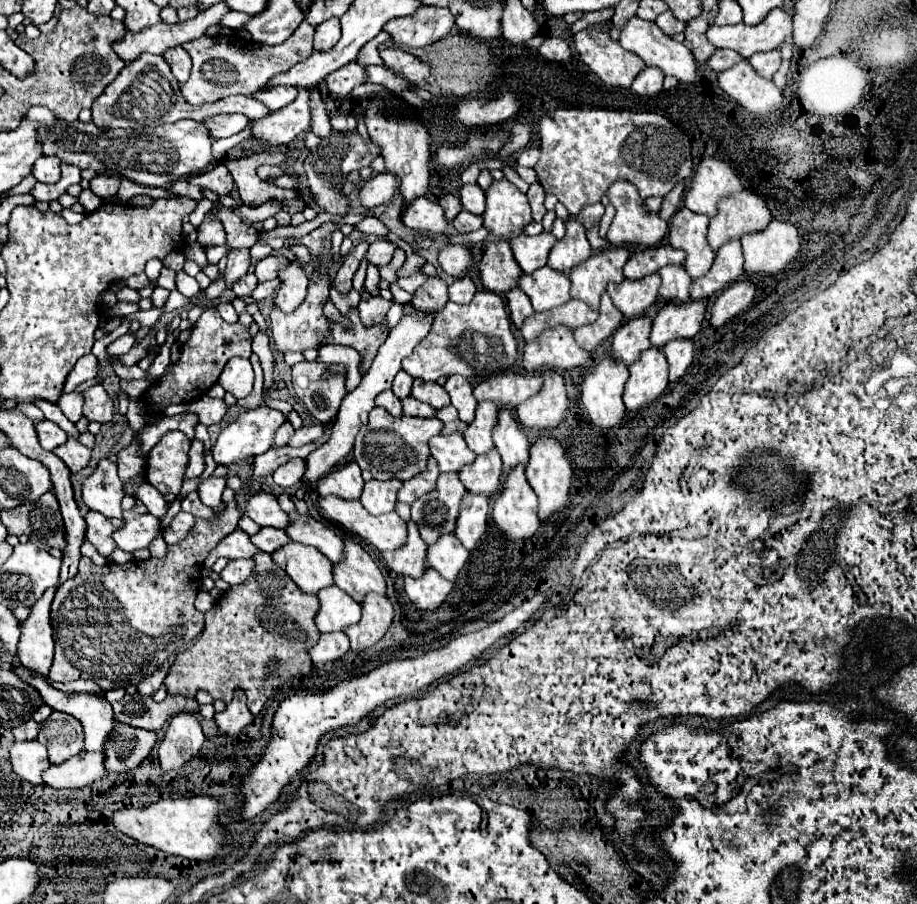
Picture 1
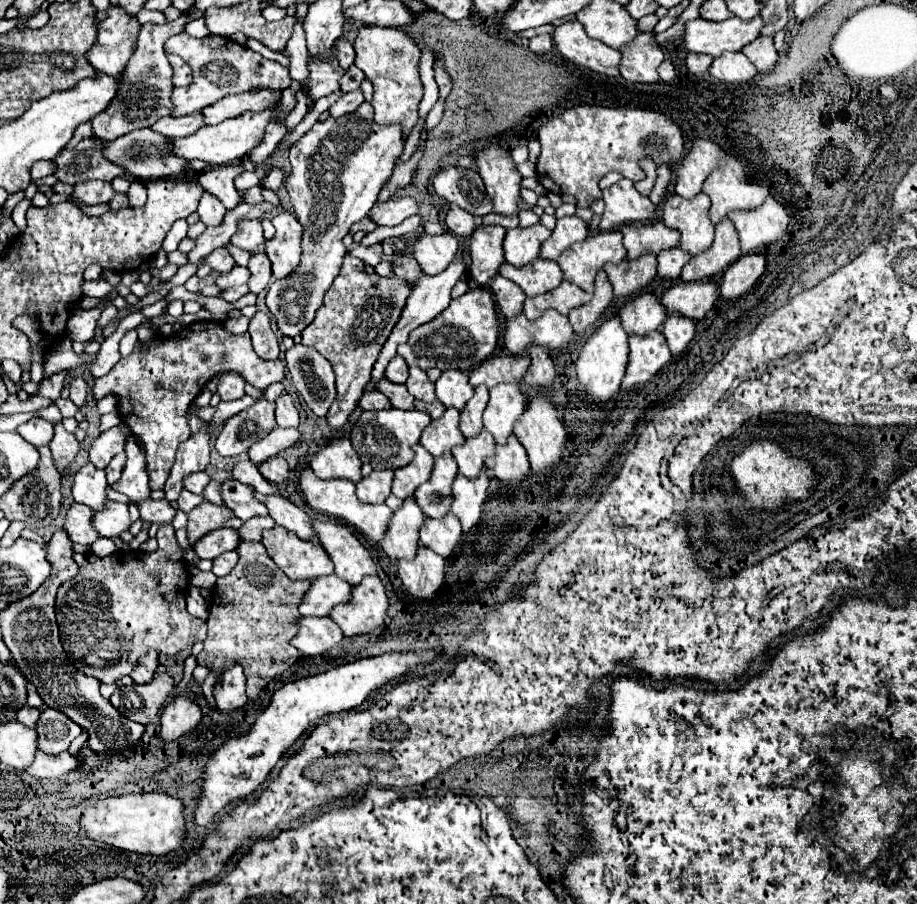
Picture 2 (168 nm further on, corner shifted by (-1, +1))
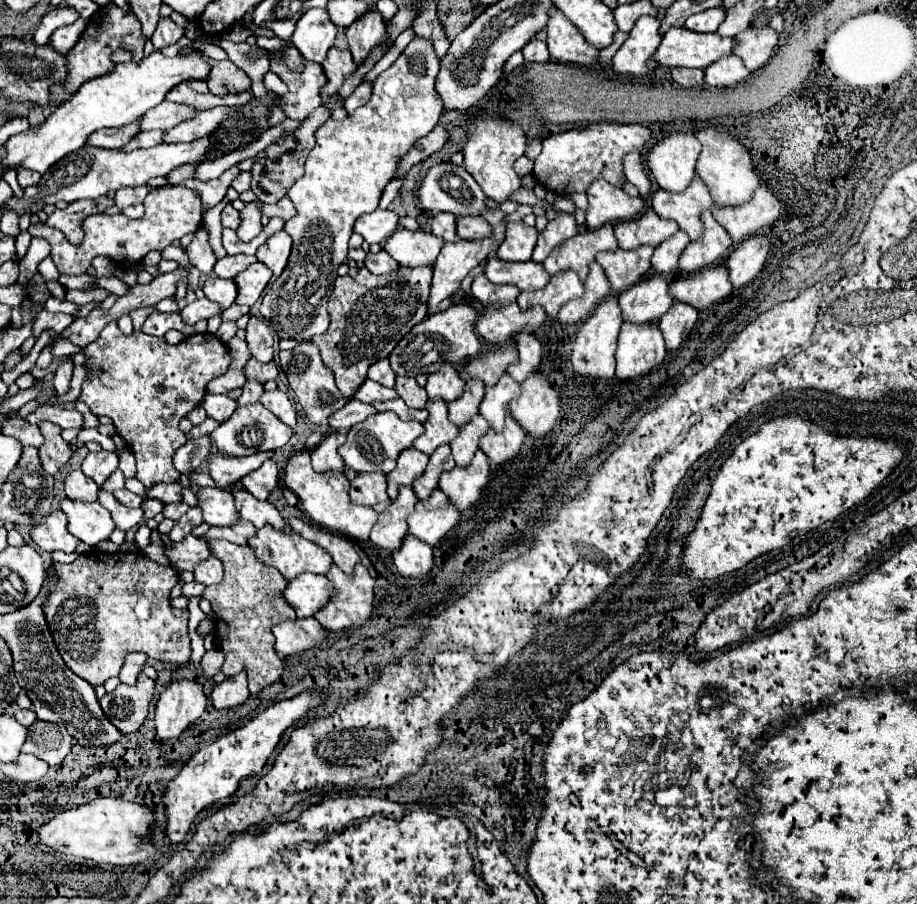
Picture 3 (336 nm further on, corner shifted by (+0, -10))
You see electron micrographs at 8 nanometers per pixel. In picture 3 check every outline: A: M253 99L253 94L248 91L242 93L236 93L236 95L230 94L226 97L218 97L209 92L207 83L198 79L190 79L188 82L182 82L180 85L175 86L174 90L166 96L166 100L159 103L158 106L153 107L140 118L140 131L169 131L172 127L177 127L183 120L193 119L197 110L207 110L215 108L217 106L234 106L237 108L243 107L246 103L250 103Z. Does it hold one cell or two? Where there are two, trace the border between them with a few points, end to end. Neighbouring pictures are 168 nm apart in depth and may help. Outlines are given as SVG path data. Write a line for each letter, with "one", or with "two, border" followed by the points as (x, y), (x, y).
A: two, border (166, 100), (191, 105), (196, 110)

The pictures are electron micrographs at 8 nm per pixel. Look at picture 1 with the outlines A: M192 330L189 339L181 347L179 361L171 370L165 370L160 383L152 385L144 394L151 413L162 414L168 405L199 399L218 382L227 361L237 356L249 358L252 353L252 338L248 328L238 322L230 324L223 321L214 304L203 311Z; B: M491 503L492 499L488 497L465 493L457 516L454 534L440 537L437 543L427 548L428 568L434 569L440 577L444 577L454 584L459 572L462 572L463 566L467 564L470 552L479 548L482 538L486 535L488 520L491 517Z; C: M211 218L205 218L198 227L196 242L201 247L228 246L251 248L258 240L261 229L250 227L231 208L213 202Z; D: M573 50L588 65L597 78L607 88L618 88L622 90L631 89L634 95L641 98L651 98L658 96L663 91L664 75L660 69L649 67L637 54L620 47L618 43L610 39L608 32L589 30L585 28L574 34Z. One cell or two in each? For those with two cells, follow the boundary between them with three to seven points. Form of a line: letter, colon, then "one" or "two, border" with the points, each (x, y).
A: one
B: two, border (454, 534), (462, 546), (469, 552)
C: two, border (212, 213), (221, 222), (226, 233), (228, 245)
D: two, border (647, 67), (632, 81), (630, 88)

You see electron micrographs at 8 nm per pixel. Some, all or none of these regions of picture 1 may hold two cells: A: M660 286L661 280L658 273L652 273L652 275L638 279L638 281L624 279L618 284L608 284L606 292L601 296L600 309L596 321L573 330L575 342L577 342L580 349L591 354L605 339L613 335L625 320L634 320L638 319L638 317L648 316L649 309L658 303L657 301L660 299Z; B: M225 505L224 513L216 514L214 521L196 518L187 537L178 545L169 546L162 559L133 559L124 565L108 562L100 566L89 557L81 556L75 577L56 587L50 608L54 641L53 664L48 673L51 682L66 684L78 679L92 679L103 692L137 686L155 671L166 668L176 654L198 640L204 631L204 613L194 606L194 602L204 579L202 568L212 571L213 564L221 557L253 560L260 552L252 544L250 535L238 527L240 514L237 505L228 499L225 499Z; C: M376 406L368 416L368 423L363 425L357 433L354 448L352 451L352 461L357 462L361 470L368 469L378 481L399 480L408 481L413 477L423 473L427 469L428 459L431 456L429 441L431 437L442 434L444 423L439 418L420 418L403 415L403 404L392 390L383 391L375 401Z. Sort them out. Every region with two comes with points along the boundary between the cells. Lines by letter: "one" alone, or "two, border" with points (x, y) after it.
A: two, border (606, 292), (614, 306), (625, 319)
B: two, border (237, 527), (229, 532), (208, 553), (204, 560), (204, 566)
C: two, border (376, 406), (382, 406), (393, 416), (402, 416)

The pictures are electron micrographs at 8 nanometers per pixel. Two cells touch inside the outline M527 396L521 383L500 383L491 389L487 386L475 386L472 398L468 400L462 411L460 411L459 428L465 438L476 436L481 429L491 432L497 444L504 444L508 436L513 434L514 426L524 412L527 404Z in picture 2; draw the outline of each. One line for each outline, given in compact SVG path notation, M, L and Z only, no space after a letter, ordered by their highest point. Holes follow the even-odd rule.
M500 383L489 389L489 400L482 415L483 429L491 432L497 444L504 444L524 412L527 396L521 383Z
M484 385L475 386L472 398L460 411L459 428L465 438L476 436L483 429L482 415L489 400L489 388Z

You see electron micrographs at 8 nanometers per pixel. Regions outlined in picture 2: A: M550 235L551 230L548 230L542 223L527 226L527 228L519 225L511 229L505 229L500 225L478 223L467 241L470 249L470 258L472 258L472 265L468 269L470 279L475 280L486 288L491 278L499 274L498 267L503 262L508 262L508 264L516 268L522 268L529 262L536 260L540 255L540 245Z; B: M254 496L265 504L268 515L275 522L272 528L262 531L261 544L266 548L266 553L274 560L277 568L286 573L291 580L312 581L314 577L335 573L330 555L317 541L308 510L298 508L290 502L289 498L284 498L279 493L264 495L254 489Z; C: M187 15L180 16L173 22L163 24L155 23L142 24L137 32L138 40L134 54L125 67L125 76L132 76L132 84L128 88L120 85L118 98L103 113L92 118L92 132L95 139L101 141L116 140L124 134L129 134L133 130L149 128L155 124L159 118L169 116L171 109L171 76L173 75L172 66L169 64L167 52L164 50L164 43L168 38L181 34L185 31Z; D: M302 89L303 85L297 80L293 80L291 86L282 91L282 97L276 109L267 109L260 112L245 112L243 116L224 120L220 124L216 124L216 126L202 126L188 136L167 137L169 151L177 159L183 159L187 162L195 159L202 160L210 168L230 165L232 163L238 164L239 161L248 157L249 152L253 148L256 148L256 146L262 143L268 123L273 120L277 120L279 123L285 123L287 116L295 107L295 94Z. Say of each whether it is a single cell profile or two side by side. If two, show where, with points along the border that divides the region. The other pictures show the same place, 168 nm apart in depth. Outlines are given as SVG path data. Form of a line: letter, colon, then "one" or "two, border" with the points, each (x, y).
A: two, border (507, 229), (502, 241), (503, 258), (505, 261)
B: two, border (275, 525), (279, 524), (285, 527), (302, 539), (316, 539)
C: one
D: one

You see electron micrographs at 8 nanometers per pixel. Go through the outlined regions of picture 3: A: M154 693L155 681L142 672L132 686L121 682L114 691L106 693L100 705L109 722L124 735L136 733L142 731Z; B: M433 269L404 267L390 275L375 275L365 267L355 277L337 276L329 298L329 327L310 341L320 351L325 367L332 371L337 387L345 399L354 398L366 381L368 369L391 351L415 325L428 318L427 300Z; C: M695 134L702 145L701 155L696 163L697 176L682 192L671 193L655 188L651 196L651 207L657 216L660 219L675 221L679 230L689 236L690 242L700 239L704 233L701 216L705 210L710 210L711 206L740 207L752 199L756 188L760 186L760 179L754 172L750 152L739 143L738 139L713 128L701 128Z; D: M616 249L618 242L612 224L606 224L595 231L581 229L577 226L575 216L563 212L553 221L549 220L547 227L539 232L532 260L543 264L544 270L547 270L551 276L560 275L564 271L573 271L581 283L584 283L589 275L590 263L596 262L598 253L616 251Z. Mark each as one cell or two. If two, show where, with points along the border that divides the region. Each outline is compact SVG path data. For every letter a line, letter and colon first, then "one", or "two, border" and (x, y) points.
A: one
B: one
C: two, border (697, 176), (706, 187), (714, 205)
D: two, border (581, 229), (574, 236), (556, 247), (542, 261), (543, 263)

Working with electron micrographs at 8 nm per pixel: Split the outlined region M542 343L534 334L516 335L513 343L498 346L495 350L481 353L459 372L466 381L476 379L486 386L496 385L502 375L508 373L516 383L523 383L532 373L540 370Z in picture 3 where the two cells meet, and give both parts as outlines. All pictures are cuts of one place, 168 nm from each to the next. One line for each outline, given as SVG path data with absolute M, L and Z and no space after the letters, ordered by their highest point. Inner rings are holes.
M534 334L516 335L514 343L517 346L518 362L508 368L508 375L512 377L516 383L523 383L525 379L532 373L540 370L542 363L542 343L534 336Z
M514 342L508 343L505 346L498 346L493 351L482 352L476 359L470 359L459 372L459 376L465 382L476 379L486 386L492 386L496 385L498 379L508 373L508 368L517 362L517 346Z

